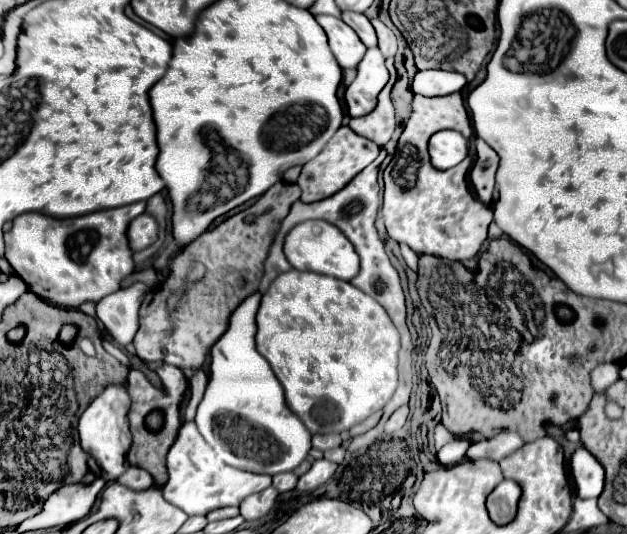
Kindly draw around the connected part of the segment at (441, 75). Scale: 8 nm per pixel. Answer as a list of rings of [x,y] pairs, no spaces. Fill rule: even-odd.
[[[439,69],[419,71],[419,73],[415,75],[413,83],[411,83],[411,91],[413,91],[413,93],[419,93],[419,95],[427,95],[427,97],[449,95],[453,93],[453,91],[457,91],[457,87],[455,87],[456,77],[457,87],[459,87],[459,91],[461,91],[461,89],[465,87],[465,79],[463,79],[457,71],[448,72]],[[449,77],[451,78],[450,81],[448,81]]]

